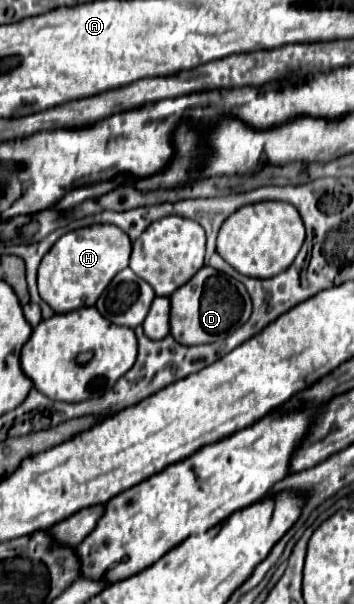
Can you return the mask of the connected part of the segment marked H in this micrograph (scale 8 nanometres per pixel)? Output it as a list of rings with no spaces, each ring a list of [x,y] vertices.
[[[89,225],[63,235],[39,265],[39,295],[55,313],[95,305],[109,281],[129,265],[131,241],[115,225]]]

